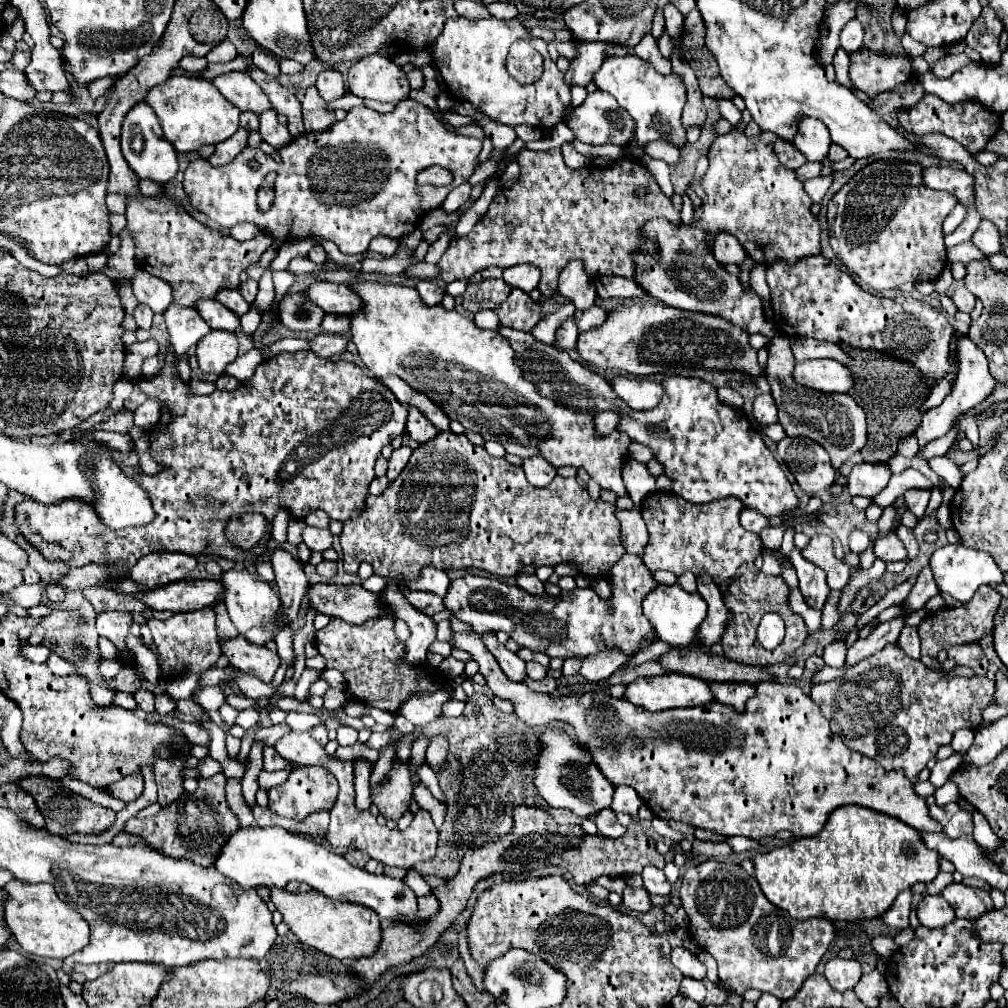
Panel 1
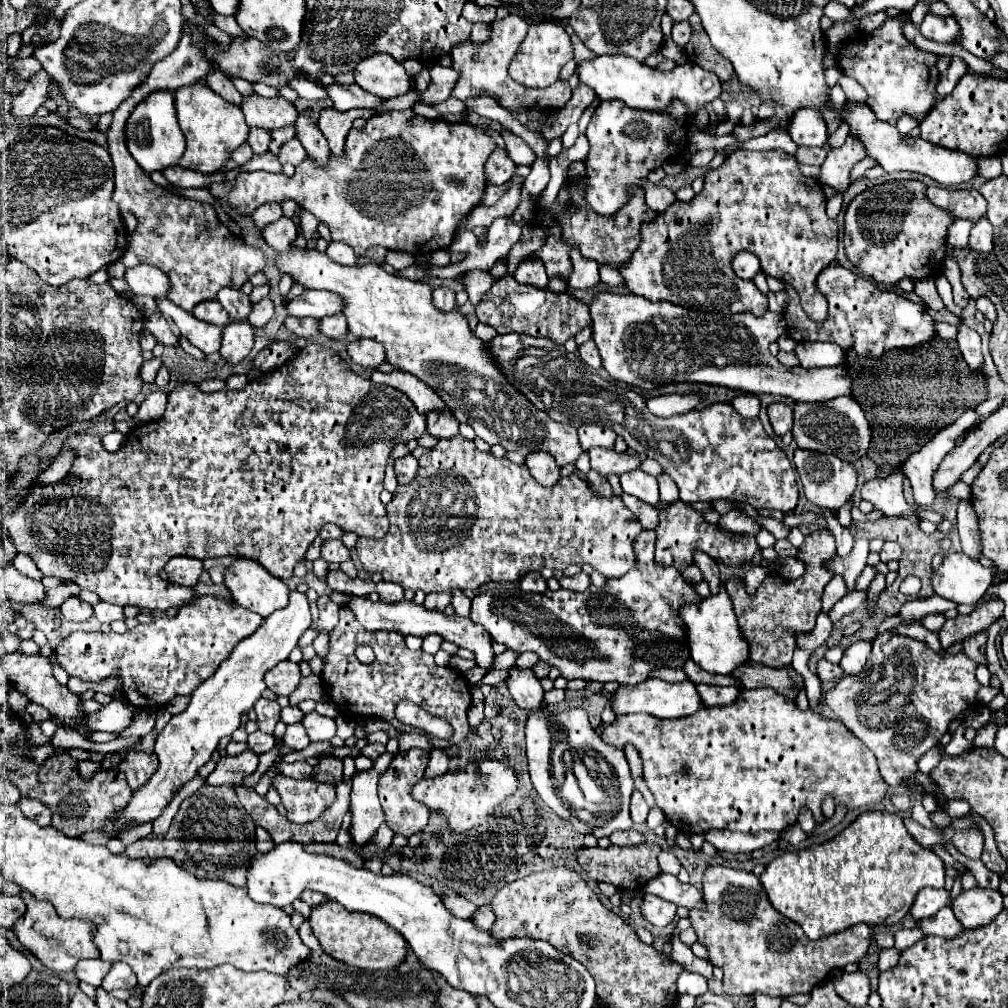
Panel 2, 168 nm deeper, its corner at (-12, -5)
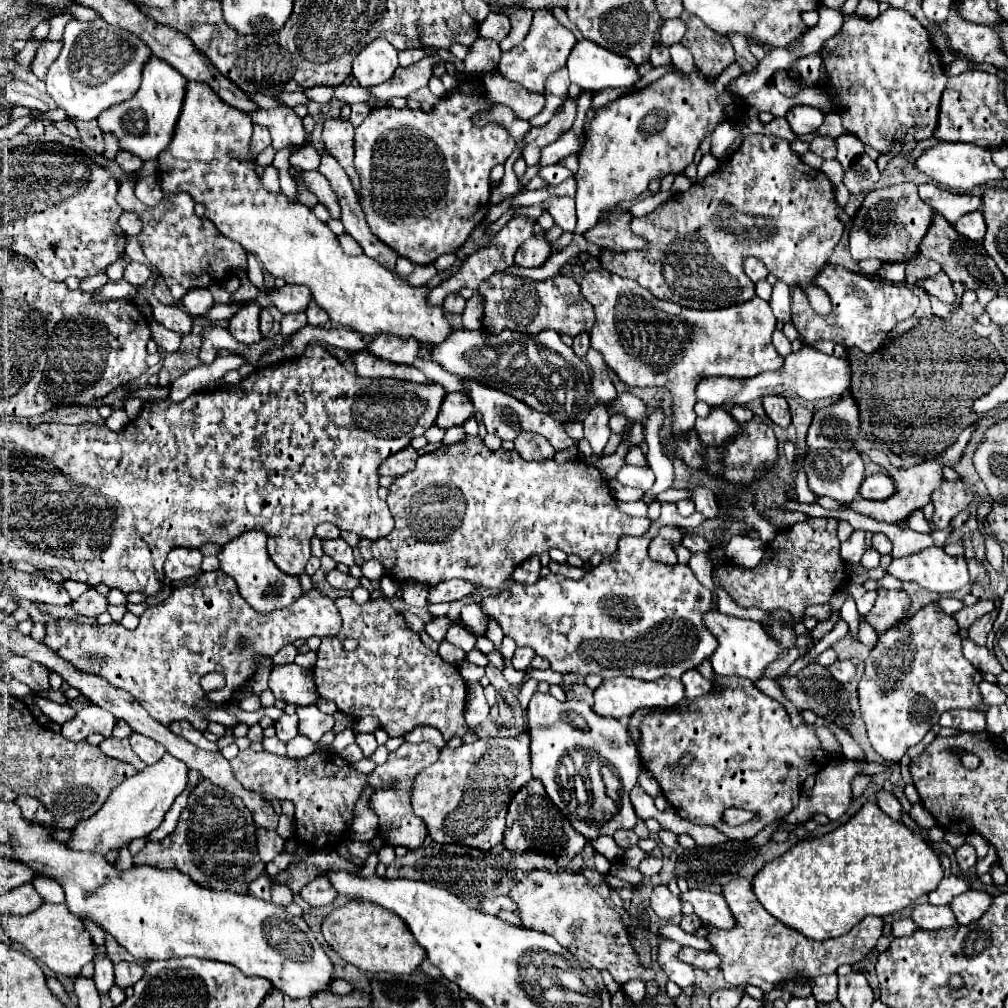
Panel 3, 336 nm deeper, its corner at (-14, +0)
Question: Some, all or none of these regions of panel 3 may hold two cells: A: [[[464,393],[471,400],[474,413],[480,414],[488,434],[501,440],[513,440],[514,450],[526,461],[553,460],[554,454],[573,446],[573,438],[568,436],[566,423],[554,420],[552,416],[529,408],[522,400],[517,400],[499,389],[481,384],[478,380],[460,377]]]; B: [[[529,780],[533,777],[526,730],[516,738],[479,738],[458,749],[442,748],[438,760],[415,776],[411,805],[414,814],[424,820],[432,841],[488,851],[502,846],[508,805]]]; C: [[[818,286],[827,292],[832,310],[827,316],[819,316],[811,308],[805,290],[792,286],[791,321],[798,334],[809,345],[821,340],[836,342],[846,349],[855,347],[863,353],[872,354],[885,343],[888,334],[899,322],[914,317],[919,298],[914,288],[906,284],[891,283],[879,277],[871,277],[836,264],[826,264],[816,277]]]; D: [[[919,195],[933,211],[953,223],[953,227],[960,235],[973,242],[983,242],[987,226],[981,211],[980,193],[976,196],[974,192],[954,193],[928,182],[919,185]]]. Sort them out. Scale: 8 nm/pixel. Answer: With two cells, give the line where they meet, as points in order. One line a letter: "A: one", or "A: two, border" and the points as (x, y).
A: two, border (515, 440), (521, 431), (533, 432), (541, 435), (557, 451)
B: one
C: one
D: two, border (980, 209), (978, 208), (962, 215), (953, 223)

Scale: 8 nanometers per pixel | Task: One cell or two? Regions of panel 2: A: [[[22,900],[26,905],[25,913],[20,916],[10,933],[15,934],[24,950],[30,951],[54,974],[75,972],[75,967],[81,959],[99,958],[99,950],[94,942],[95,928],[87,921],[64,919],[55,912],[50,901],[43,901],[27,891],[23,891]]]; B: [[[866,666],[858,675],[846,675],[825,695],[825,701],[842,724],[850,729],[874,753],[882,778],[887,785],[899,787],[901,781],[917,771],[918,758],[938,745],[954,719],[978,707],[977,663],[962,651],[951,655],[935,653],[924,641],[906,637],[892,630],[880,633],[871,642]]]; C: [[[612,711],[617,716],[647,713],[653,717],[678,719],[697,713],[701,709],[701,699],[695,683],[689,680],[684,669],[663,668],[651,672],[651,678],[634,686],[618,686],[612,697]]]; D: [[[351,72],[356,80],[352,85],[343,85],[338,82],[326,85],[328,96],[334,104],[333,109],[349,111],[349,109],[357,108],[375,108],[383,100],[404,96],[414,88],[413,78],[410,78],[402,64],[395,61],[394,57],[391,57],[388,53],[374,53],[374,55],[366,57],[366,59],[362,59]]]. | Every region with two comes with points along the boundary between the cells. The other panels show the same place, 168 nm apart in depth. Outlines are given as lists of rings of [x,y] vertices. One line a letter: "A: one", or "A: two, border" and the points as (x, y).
A: one
B: one
C: two, border (651, 678), (659, 677), (669, 681), (688, 680)
D: two, border (355, 83), (369, 92), (383, 99)

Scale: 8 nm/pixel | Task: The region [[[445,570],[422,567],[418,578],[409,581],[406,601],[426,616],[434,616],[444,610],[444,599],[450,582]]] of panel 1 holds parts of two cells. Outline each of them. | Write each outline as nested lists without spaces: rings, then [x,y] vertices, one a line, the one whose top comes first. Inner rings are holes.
[[[422,567],[418,578],[409,581],[407,588],[409,588],[409,591],[434,592],[434,594],[444,597],[450,581],[445,570],[435,567]]]
[[[411,590],[405,595],[406,601],[410,603],[413,608],[419,612],[426,614],[426,616],[434,616],[441,610],[444,610],[444,599],[434,592],[426,592],[422,590]]]

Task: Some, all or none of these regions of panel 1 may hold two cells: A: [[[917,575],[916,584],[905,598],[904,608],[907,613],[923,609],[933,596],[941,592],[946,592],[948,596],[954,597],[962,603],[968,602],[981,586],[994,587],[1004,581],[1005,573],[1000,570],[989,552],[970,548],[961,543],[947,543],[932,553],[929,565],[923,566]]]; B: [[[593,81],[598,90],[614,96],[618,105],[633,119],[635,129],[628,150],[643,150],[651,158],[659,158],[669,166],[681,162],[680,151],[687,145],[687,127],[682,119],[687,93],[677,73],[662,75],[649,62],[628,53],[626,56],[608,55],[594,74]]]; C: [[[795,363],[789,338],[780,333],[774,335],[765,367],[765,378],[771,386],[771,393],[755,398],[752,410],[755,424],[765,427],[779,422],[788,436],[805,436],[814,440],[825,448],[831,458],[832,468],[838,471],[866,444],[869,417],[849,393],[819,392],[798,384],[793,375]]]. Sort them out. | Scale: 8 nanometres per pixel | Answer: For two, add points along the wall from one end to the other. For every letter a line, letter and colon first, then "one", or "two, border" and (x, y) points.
A: two, border (929, 564), (933, 579), (941, 591)
B: two, border (645, 150), (644, 148), (654, 140), (664, 139), (679, 151)
C: two, border (771, 392), (776, 407), (779, 421)

